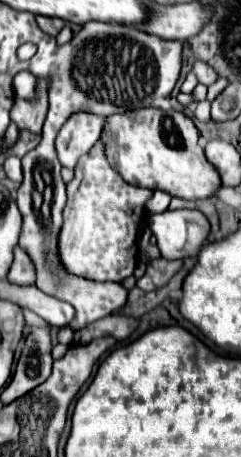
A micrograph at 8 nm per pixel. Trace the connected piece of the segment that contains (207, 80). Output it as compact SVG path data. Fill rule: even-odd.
M200 59L194 61L194 65L192 65L192 73L198 77L198 83L204 83L204 85L210 85L210 83L214 83L214 81L218 79L216 73L214 73L214 69L212 69L208 63L200 61Z

